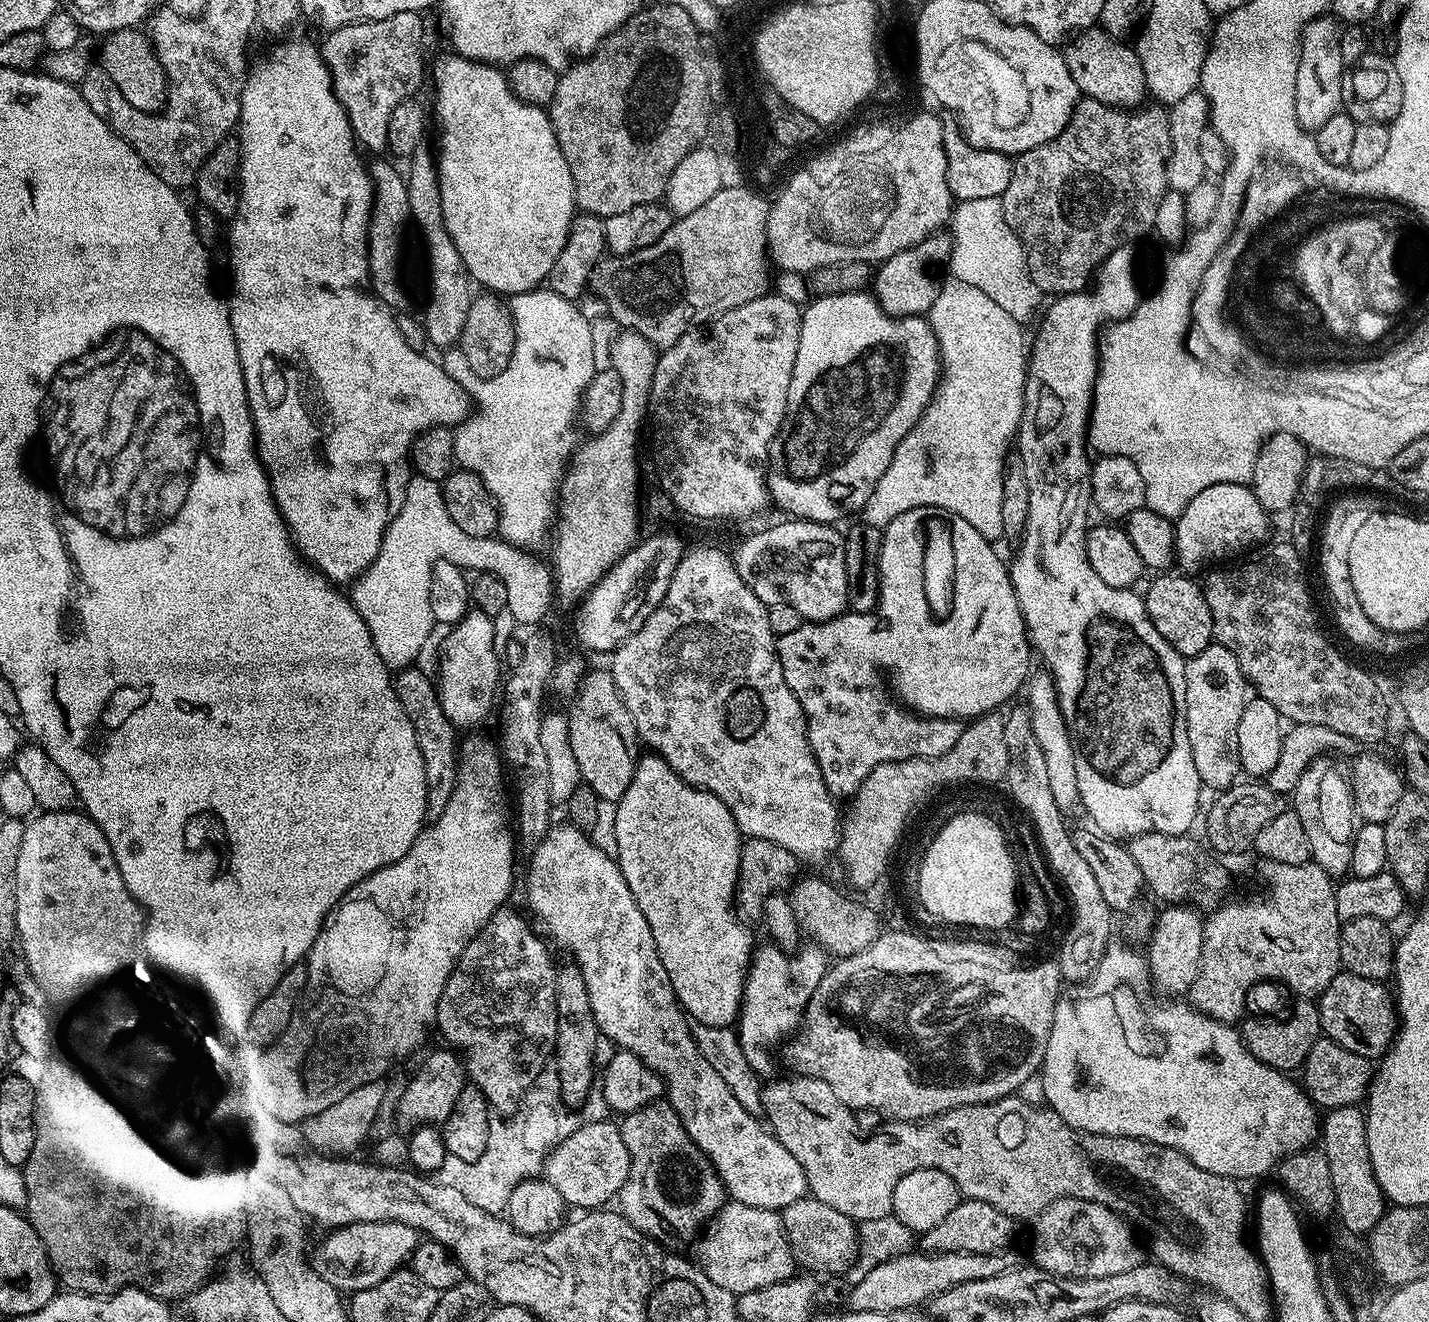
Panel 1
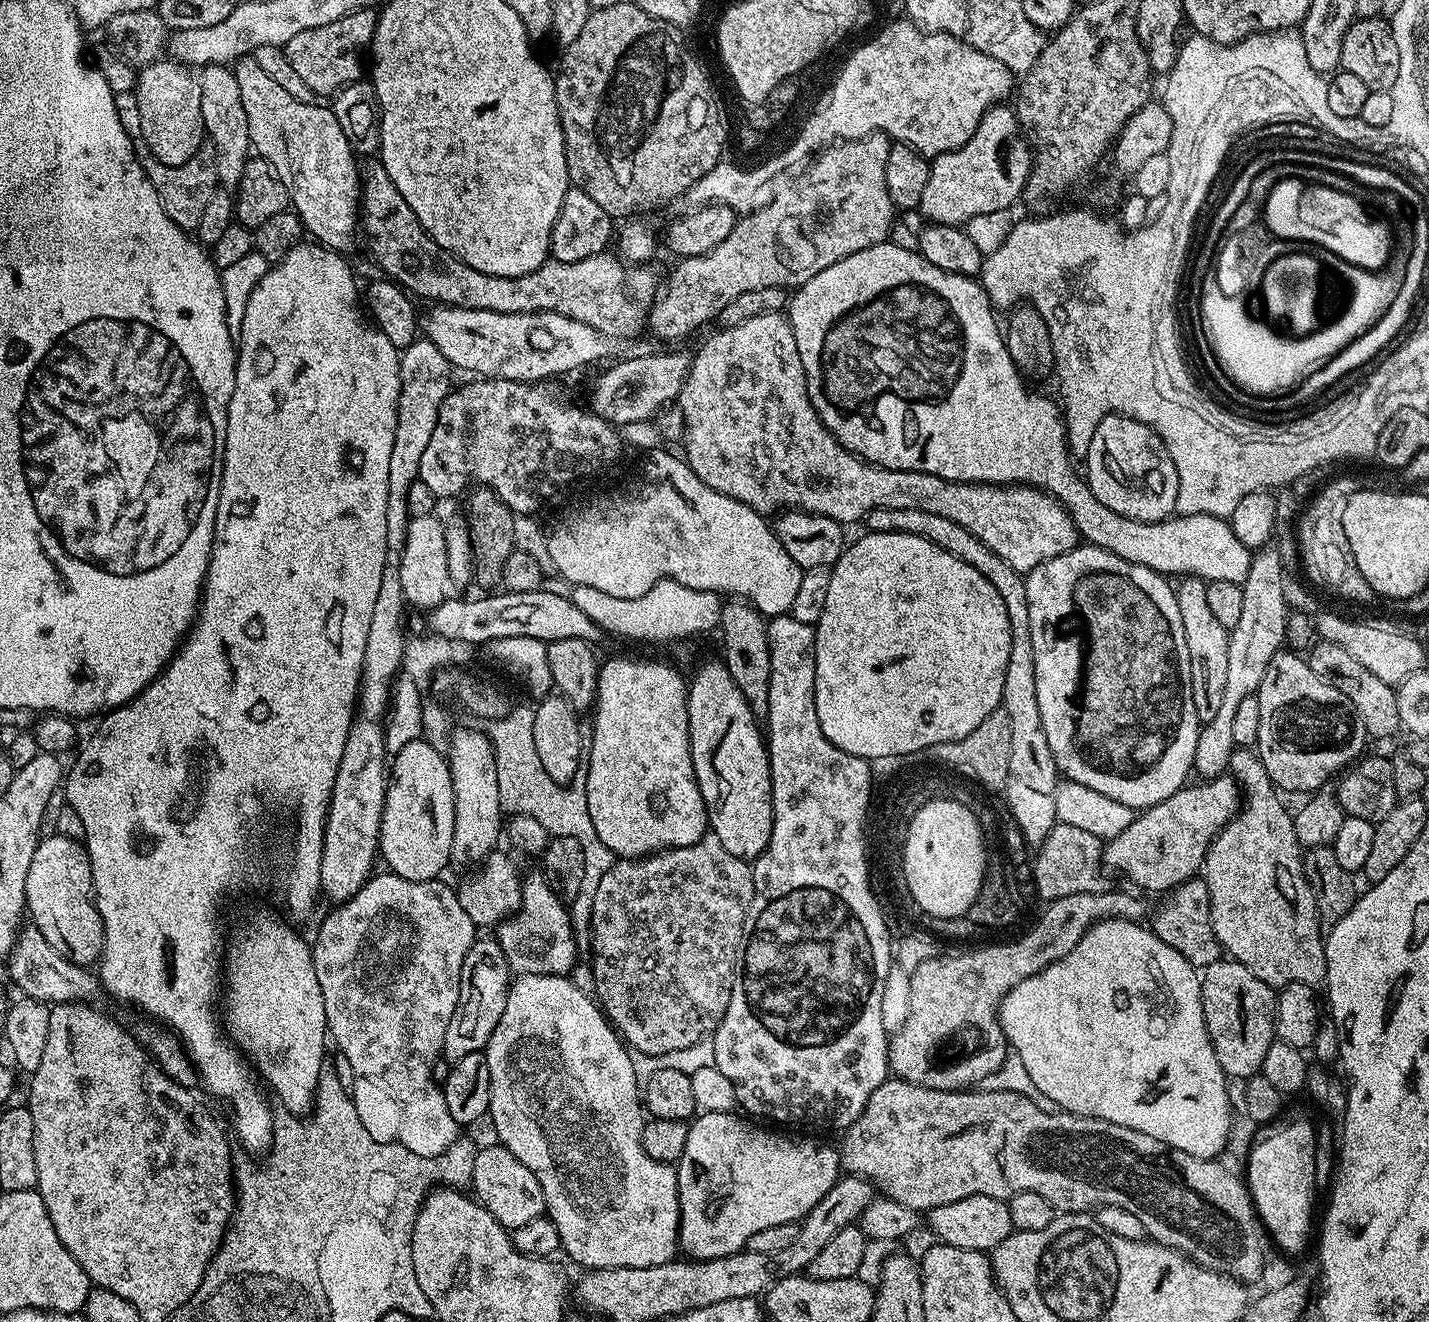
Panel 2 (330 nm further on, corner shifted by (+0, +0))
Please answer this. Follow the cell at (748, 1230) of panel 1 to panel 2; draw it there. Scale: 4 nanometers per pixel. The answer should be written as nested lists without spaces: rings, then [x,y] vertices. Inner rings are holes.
[[[517,975],[511,981],[508,997],[506,998],[506,1010],[502,1010],[502,1018],[498,1018],[498,1026],[494,1026],[494,1034],[490,1034],[490,1042],[488,1047],[483,1051],[486,1062],[490,1066],[490,1102],[488,1103],[488,1116],[492,1120],[492,1128],[496,1131],[499,1143],[506,1150],[510,1150],[510,1154],[514,1154],[514,1158],[518,1158],[518,1162],[522,1162],[534,1174],[534,1178],[538,1178],[538,1182],[542,1186],[542,1194],[544,1195],[544,1206],[546,1215],[552,1219],[554,1226],[558,1230],[558,1238],[560,1239],[560,1247],[563,1255],[568,1255],[576,1264],[581,1264],[581,1269],[591,1270],[593,1268],[645,1268],[646,1266],[662,1266],[663,1264],[672,1263],[678,1252],[678,1233],[680,1231],[680,1203],[676,1197],[676,1170],[671,1164],[663,1164],[657,1160],[651,1160],[646,1154],[646,1150],[642,1150],[642,1130],[646,1123],[646,1112],[642,1107],[642,1088],[636,1078],[636,1072],[633,1066],[633,1057],[630,1055],[629,1049],[623,1040],[620,1039],[615,1028],[608,1022],[608,1017],[604,1015],[599,1004],[591,995],[588,996],[572,981],[567,975],[563,976],[529,976]]]

